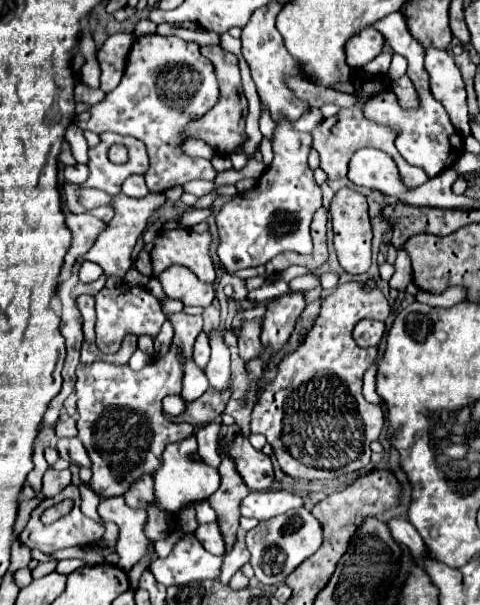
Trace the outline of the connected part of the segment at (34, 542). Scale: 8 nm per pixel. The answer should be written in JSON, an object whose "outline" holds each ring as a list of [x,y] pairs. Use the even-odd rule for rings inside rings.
{"outline":[[[68,485],[68,487],[62,489],[56,497],[50,497],[50,499],[42,499],[42,501],[40,501],[40,505],[32,511],[32,519],[28,521],[26,529],[22,531],[20,541],[22,541],[24,545],[28,545],[30,549],[38,549],[38,551],[42,551],[42,553],[54,553],[54,551],[64,549],[64,547],[96,545],[96,543],[100,541],[100,535],[102,535],[102,533],[104,533],[104,529],[100,529],[100,525],[98,525],[96,521],[88,519],[88,517],[80,511],[80,491],[78,491],[78,487],[76,487],[76,485]],[[64,499],[72,499],[72,501],[74,501],[74,509],[72,509],[66,517],[58,519],[56,523],[52,523],[52,525],[42,525],[40,515],[44,513],[44,509],[48,509],[48,507],[52,507],[52,505],[64,501]]]}

